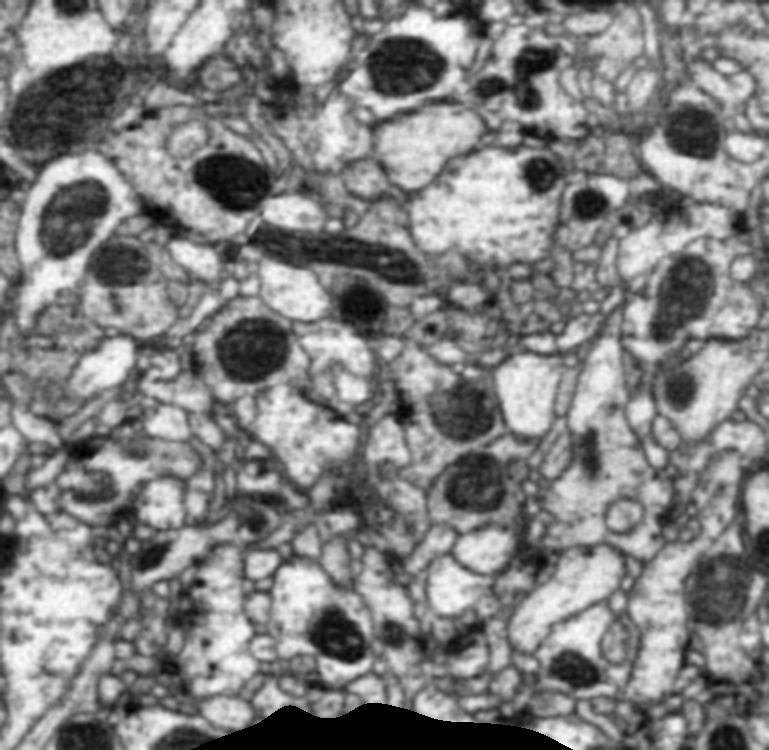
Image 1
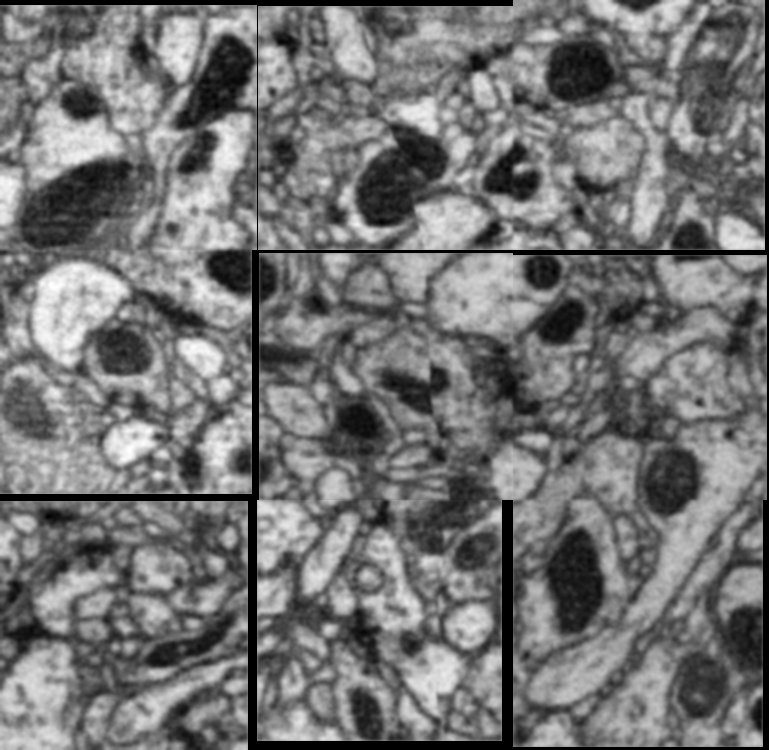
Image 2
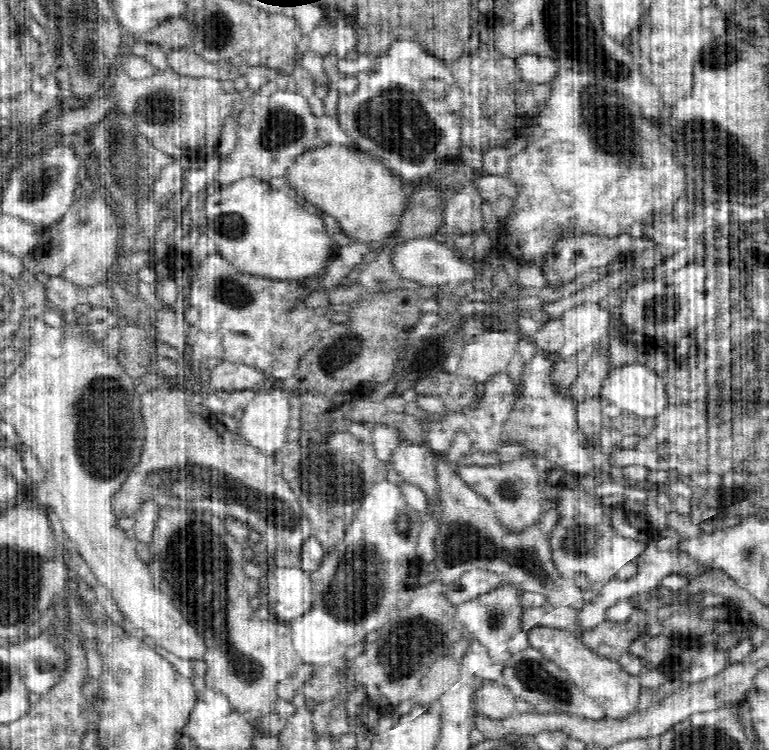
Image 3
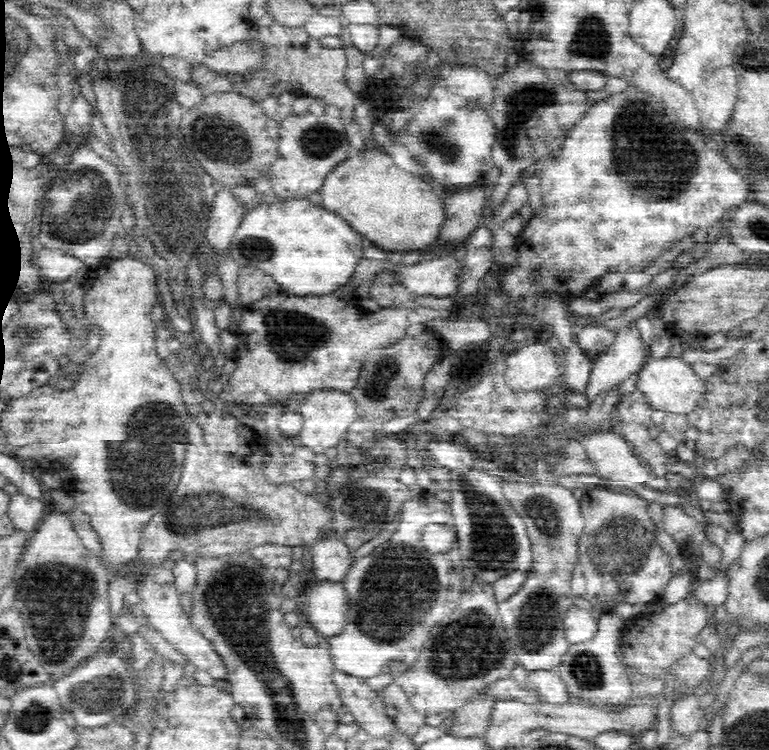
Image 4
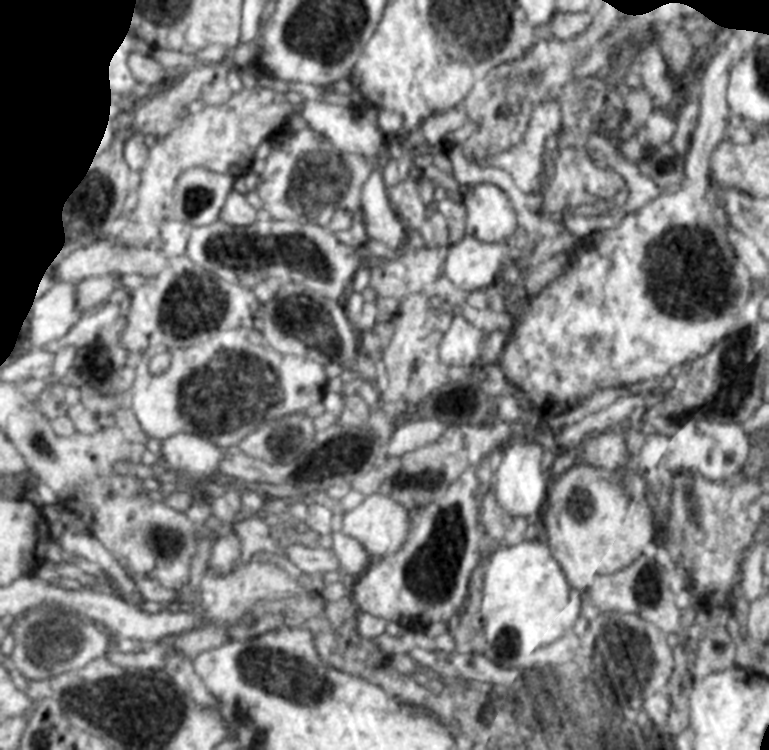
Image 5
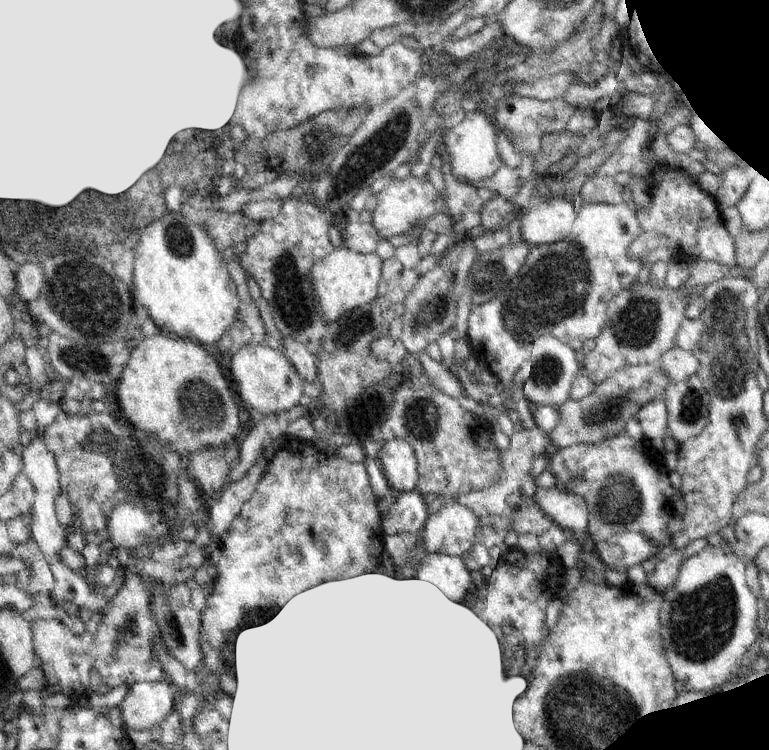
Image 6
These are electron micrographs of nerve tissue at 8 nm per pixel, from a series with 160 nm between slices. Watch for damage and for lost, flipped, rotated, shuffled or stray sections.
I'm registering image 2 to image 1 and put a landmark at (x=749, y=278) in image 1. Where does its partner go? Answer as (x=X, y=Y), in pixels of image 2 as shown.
(x=741, y=380)

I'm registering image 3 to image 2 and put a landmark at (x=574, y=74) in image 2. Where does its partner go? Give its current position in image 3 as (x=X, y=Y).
(x=216, y=34)

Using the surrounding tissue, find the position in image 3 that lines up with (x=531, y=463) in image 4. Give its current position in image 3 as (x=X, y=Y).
(x=479, y=451)

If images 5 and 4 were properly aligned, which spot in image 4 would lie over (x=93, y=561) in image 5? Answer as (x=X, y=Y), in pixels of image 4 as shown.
(x=202, y=671)

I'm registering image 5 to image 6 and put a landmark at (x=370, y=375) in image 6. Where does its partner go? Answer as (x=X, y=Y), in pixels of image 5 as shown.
(x=430, y=434)

